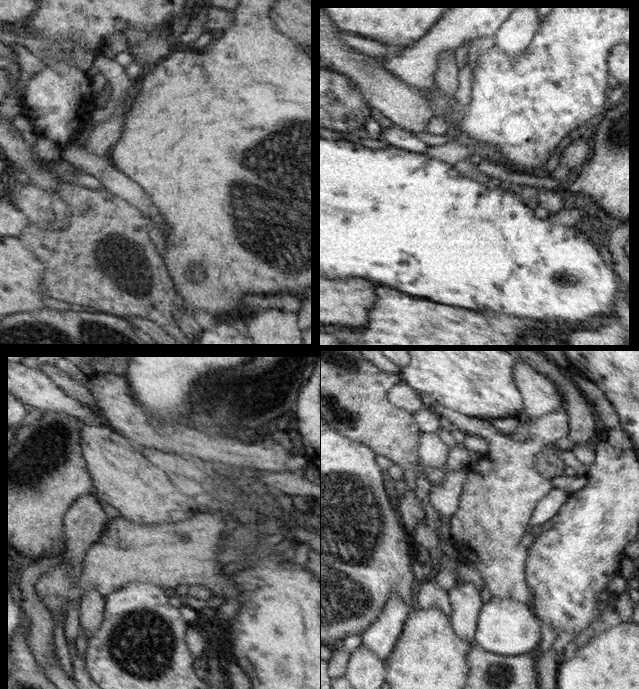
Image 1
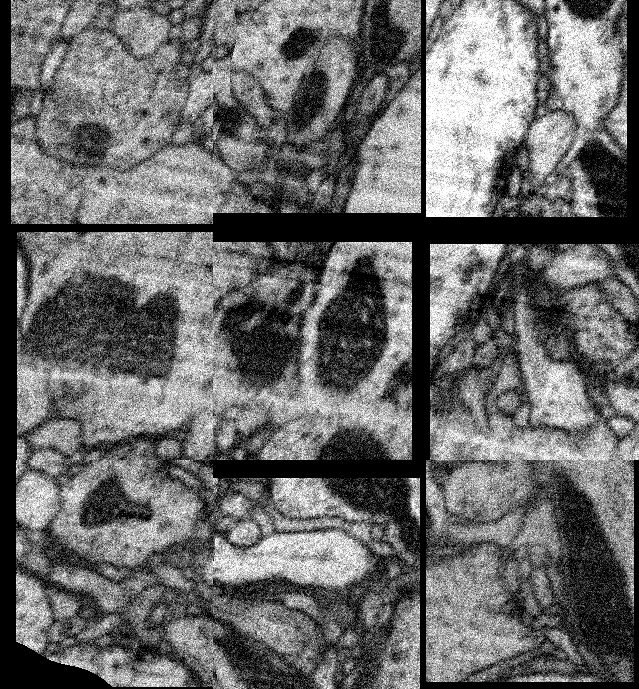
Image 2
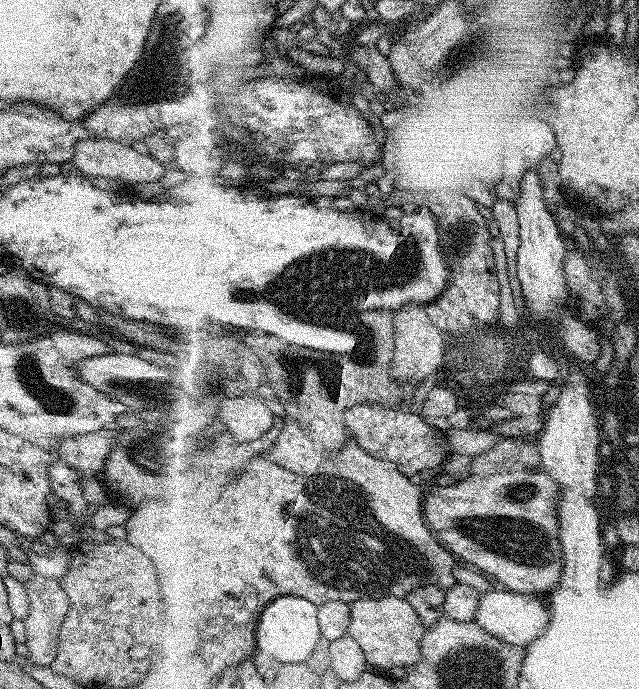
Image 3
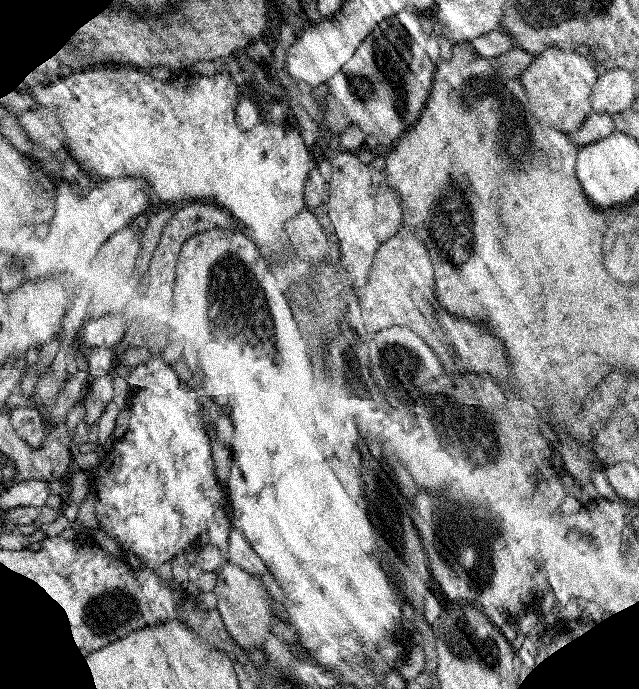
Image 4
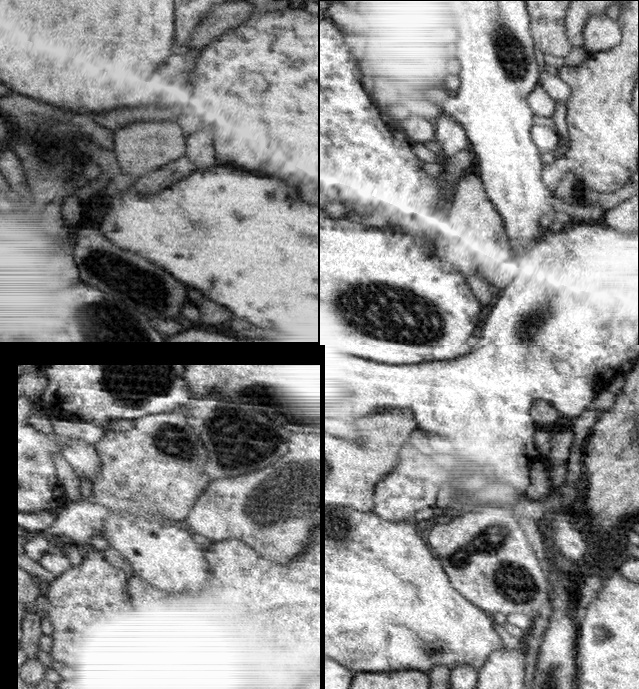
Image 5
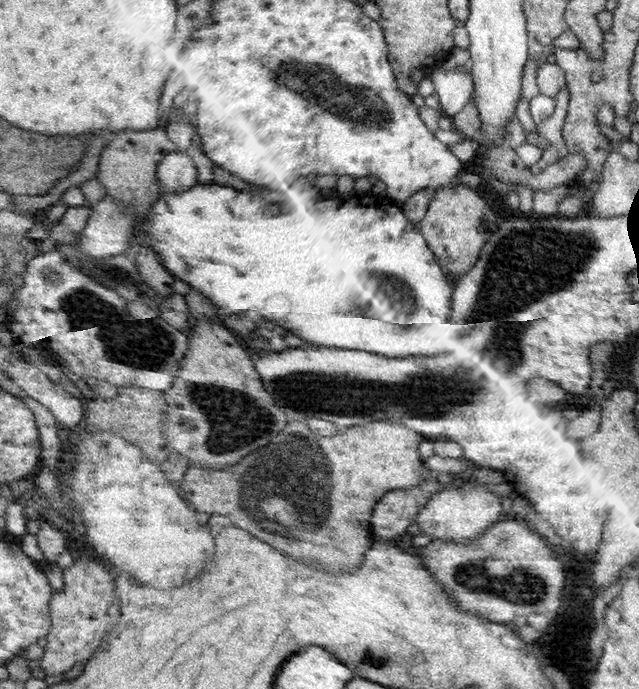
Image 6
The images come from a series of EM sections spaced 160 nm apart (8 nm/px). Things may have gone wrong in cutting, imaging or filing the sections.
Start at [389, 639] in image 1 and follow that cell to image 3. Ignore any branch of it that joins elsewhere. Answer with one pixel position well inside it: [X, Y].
[335, 618]

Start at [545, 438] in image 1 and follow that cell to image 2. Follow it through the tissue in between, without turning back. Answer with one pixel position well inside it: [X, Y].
[121, 507]

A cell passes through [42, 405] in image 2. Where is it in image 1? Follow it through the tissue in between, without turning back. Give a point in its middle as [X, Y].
[431, 667]

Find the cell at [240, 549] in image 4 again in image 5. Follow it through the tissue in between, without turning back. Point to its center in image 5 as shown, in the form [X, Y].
[166, 177]

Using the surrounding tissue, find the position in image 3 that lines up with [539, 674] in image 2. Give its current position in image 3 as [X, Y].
[629, 58]

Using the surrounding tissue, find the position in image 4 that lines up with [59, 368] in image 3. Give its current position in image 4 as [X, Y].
[480, 552]

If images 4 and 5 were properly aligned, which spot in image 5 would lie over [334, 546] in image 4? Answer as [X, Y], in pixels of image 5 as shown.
[158, 236]

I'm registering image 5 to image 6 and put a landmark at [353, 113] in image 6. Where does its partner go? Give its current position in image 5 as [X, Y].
[349, 136]

